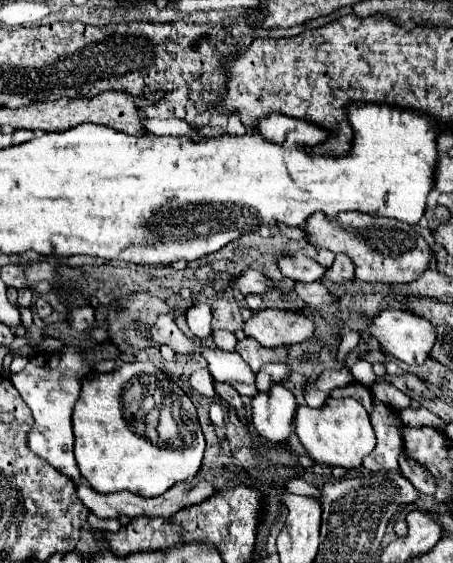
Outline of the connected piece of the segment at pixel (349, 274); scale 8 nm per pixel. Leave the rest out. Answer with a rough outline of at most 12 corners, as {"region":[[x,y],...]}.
{"region":[[337,255],[325,279],[335,285],[353,281],[355,265]]}

